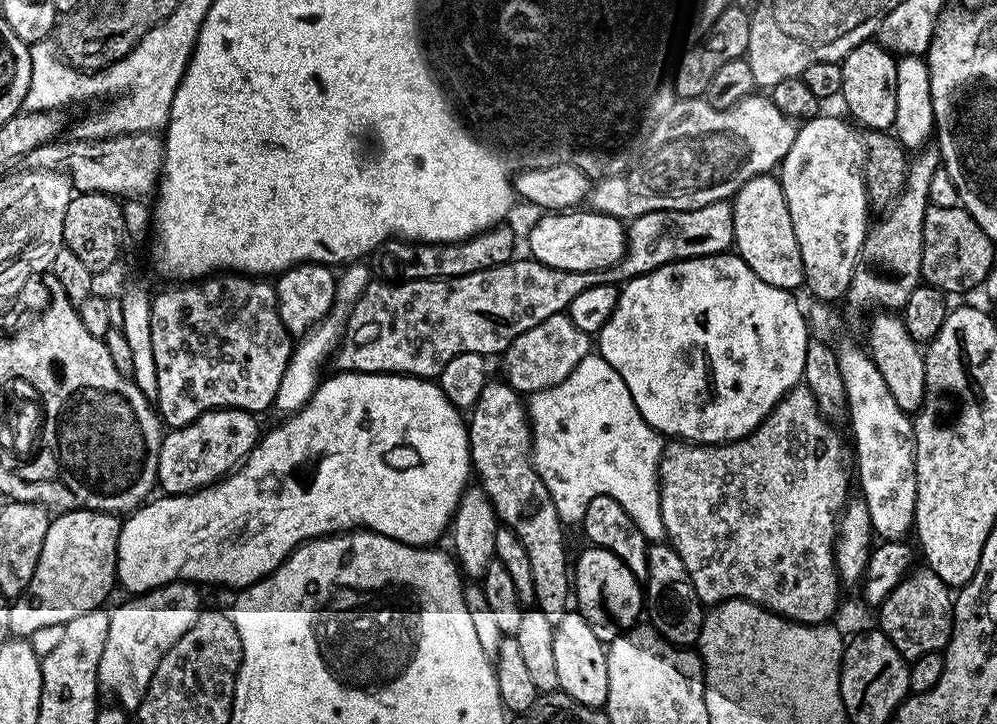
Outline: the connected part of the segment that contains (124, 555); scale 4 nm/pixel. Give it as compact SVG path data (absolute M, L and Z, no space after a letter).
M342 372L336 376L321 379L316 392L303 408L291 413L282 424L261 435L259 442L252 448L252 453L244 459L239 468L228 473L223 480L209 488L199 488L196 492L187 492L181 496L157 495L141 504L125 519L121 526L117 546L116 579L119 587L124 587L128 594L143 594L161 588L163 584L177 582L195 582L203 584L225 584L228 588L243 590L259 580L265 580L276 567L300 545L309 540L319 540L321 536L335 536L353 530L377 532L386 538L394 538L403 544L415 548L435 545L440 535L449 531L452 517L460 499L470 486L468 475L473 475L472 455L468 445L468 425L461 409L452 403L451 398L440 389L439 383L419 376L403 374L385 374L383 372Z

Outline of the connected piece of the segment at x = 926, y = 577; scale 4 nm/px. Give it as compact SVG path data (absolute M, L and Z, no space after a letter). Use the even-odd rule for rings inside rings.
M927 566L913 567L912 571L902 578L902 582L898 582L898 586L894 586L894 590L890 590L888 597L878 605L878 612L880 612L879 631L884 632L886 638L890 638L890 642L908 662L922 658L922 654L943 652L952 636L953 603L953 593L948 585L942 582L942 578L938 578L938 574L931 572Z

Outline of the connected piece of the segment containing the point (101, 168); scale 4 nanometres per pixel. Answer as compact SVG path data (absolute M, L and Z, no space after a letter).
M125 132L122 136L109 136L106 140L77 139L76 144L53 142L34 149L27 157L29 169L47 168L63 172L72 181L77 193L104 192L107 196L117 198L148 198L157 191L160 172L164 168L164 141L154 132Z

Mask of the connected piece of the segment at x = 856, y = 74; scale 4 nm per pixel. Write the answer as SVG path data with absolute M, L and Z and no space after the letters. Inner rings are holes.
M869 42L860 44L854 50L850 50L850 54L845 56L840 64L842 70L840 96L842 101L844 100L845 106L848 107L849 114L847 113L847 115L861 129L888 132L892 128L894 109L898 106L896 61L897 57L886 51L881 44Z

